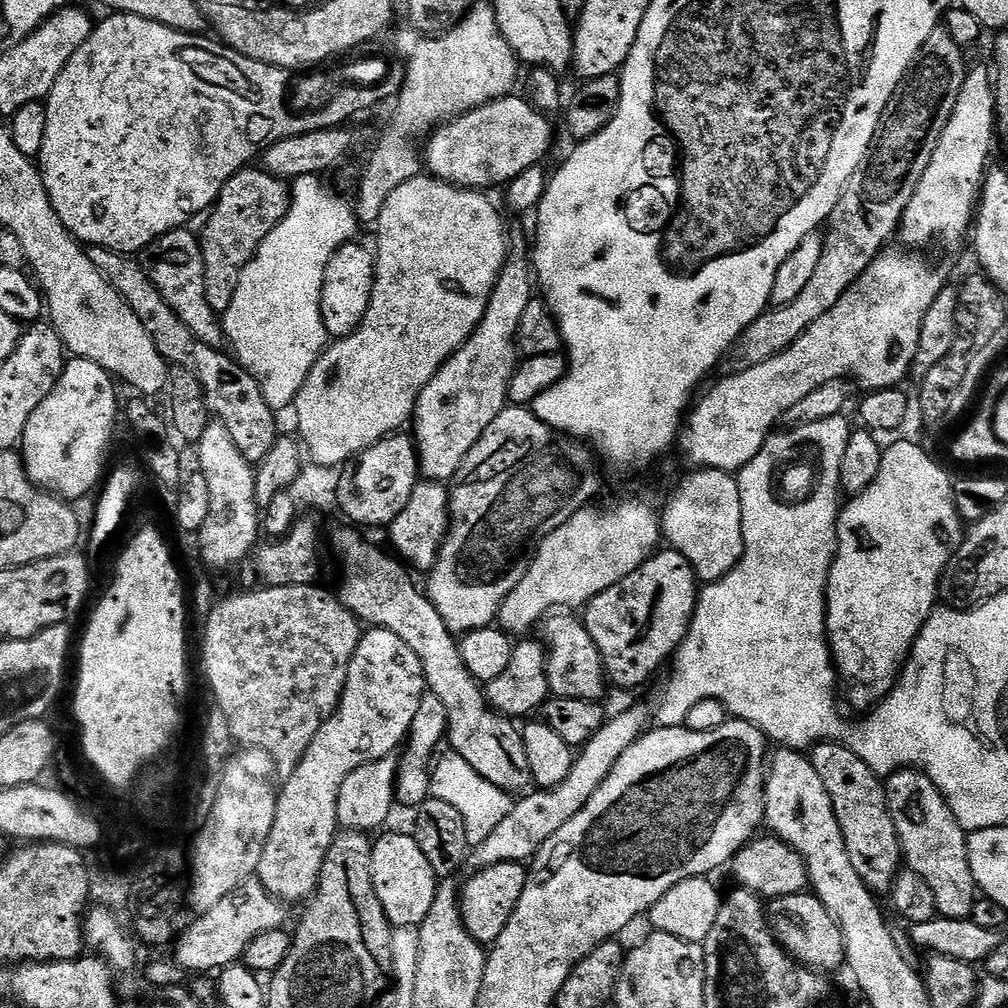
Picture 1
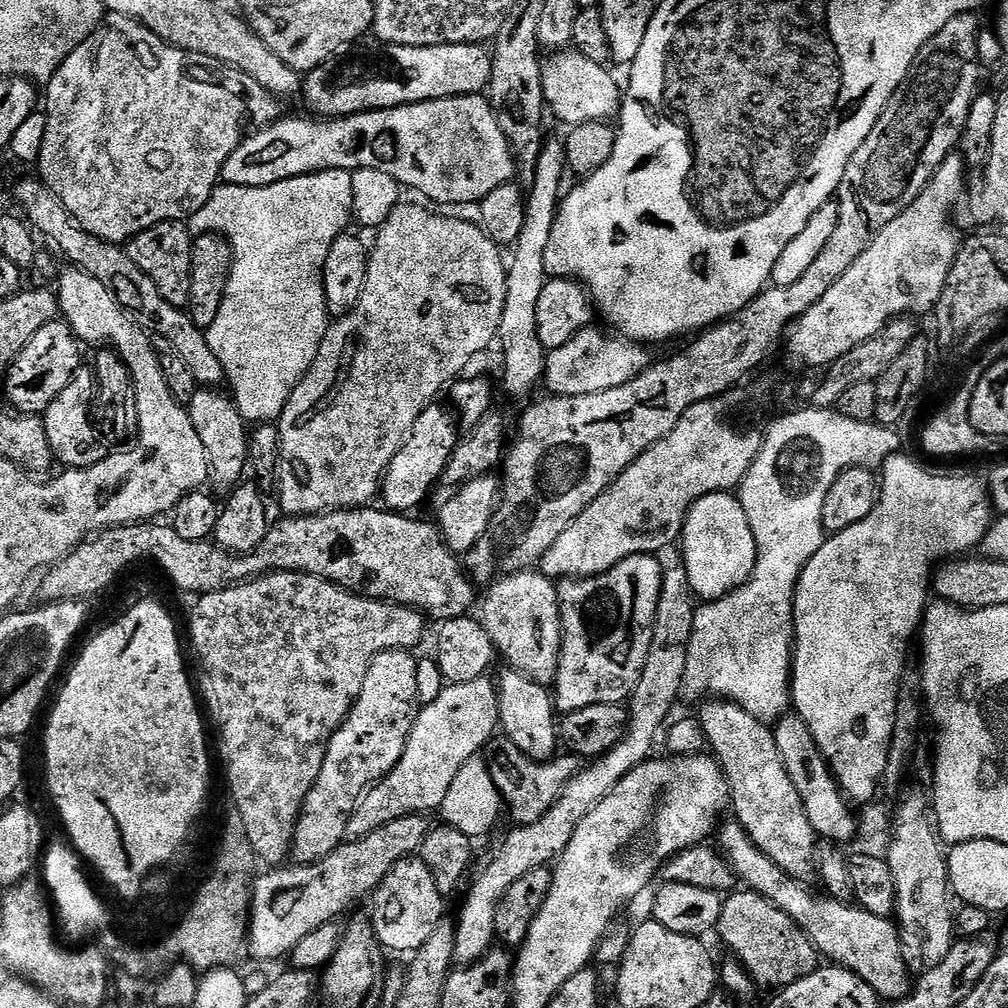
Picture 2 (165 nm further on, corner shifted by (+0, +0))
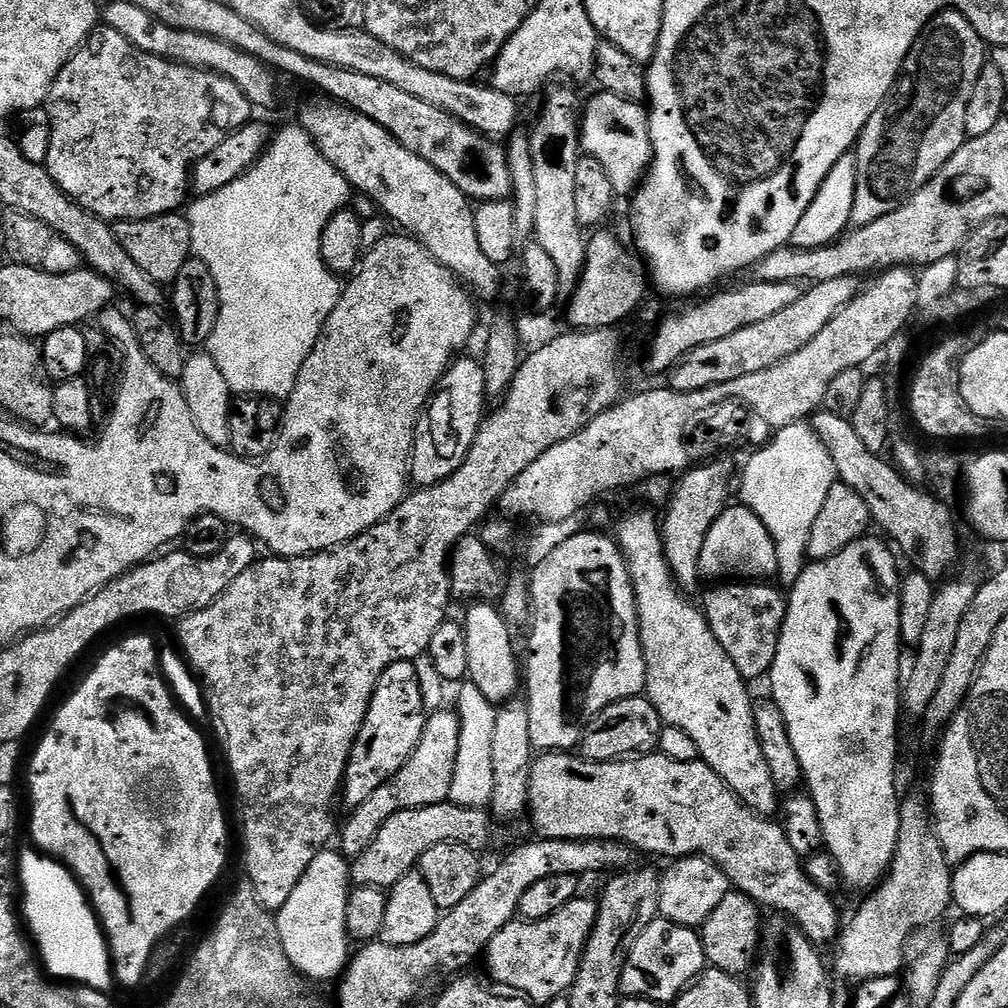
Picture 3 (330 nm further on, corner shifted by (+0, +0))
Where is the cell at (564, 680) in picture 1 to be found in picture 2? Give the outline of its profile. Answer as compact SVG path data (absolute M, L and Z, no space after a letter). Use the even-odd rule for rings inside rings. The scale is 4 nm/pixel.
M539 570L510 572L487 585L485 592L488 593L485 596L483 593L478 612L481 612L479 615L482 617L484 629L486 634L490 634L492 645L496 648L497 653L502 658L504 656L511 669L526 674L531 680L536 680L542 685L551 685L555 681L556 671L560 665L560 651L564 637L560 621L560 603L553 577L546 576Z

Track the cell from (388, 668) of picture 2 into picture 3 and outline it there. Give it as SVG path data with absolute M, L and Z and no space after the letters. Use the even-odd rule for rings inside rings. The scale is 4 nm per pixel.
M410 660L394 662L394 666L387 668L382 678L378 678L362 730L358 730L358 738L352 747L342 785L345 809L362 806L362 802L366 802L366 798L370 798L378 786L390 782L390 778L394 778L394 774L406 766L410 754L414 754L418 746L418 738L422 738L425 719L426 709L422 702L422 689L418 686L415 663Z

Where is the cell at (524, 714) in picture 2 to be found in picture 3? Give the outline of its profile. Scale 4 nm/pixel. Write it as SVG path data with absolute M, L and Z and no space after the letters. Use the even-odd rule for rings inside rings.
M476 602L469 608L472 609L462 617L466 651L470 658L467 679L486 694L490 703L503 706L522 688L522 664L516 661L516 648L512 645L513 629L495 603Z

